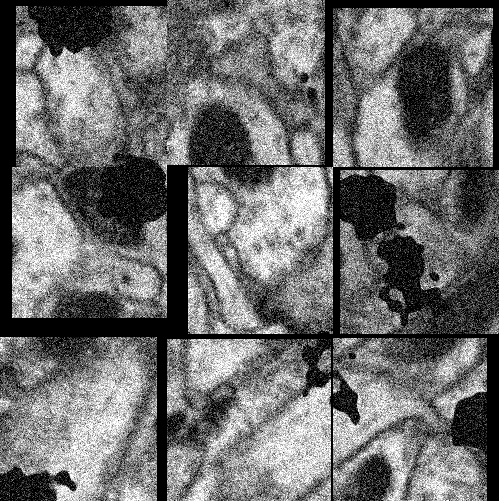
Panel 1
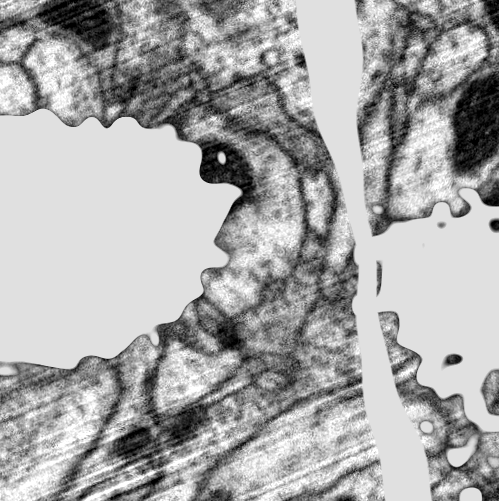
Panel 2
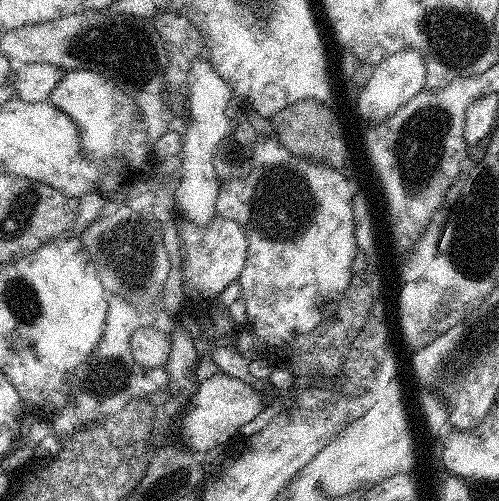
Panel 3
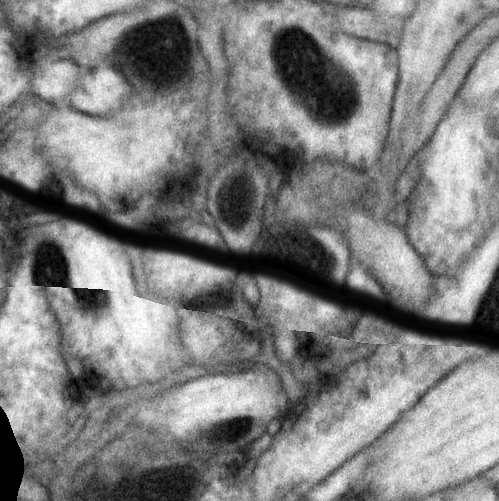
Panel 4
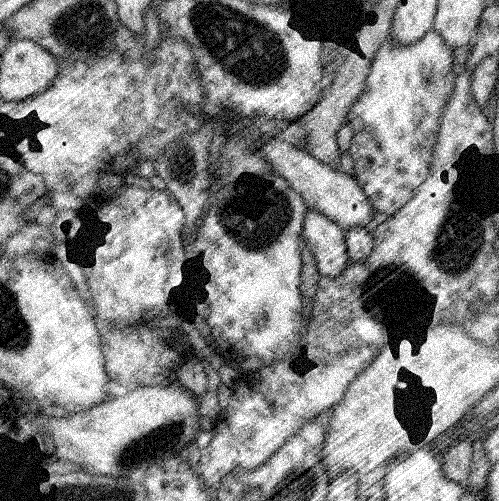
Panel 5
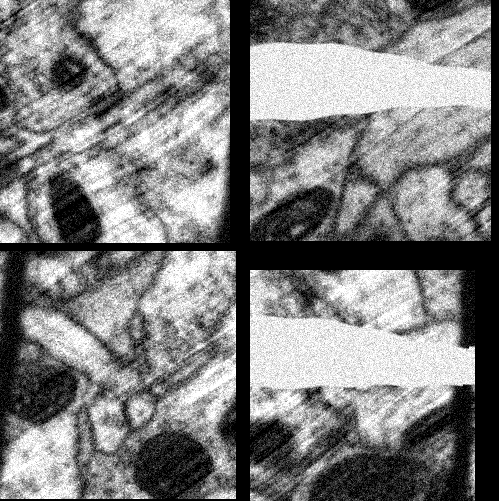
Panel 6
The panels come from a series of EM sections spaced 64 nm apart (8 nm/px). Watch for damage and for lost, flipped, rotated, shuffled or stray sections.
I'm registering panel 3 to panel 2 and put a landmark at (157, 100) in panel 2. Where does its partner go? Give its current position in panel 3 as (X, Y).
(214, 122)

